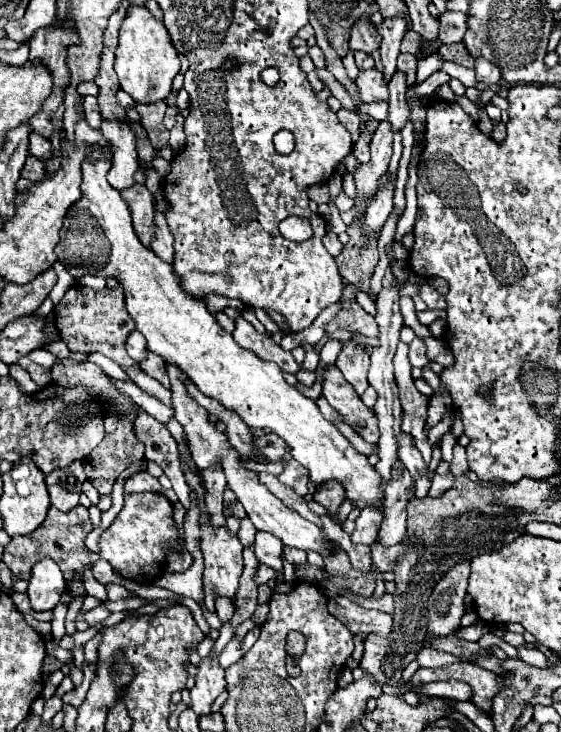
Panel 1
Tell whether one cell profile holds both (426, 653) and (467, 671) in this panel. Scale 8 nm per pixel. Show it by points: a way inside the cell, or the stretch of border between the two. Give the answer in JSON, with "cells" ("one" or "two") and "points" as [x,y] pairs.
{"cells":"two","points":[[421,667],[443,668],[443,666],[456,664],[465,660]]}

